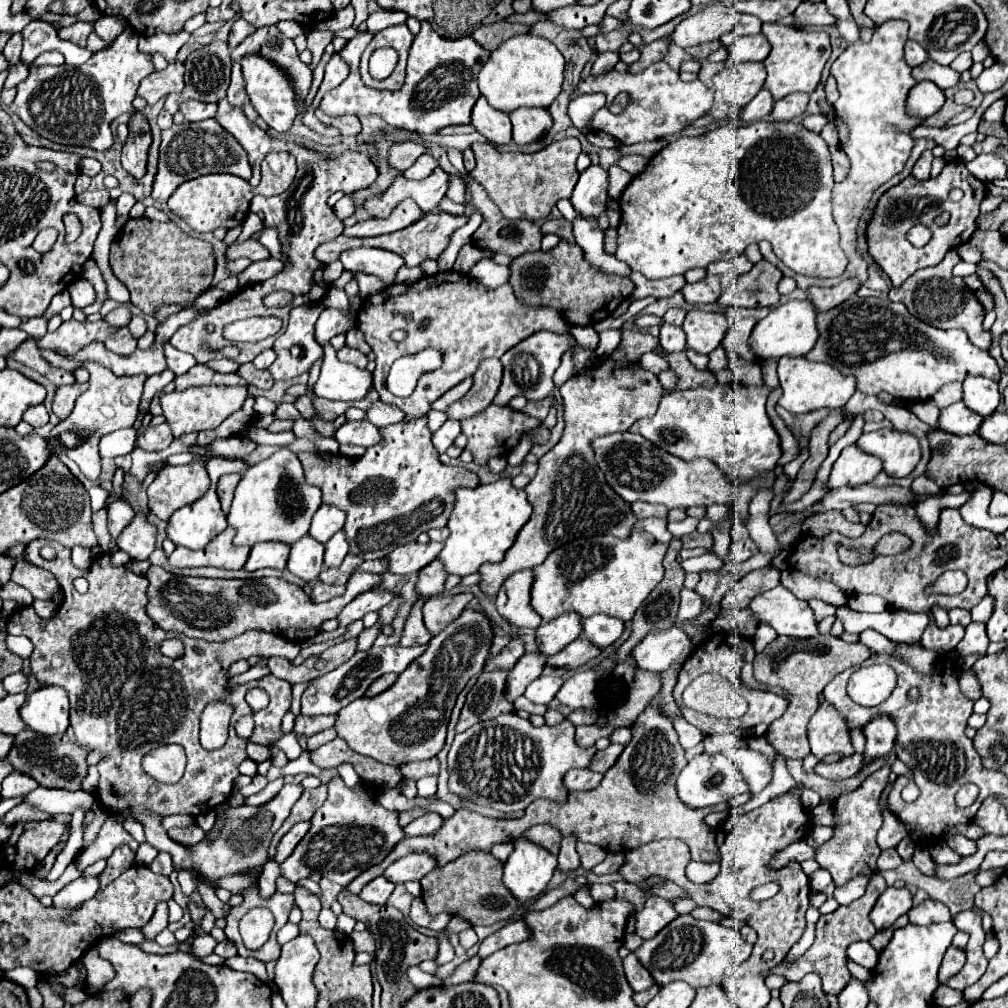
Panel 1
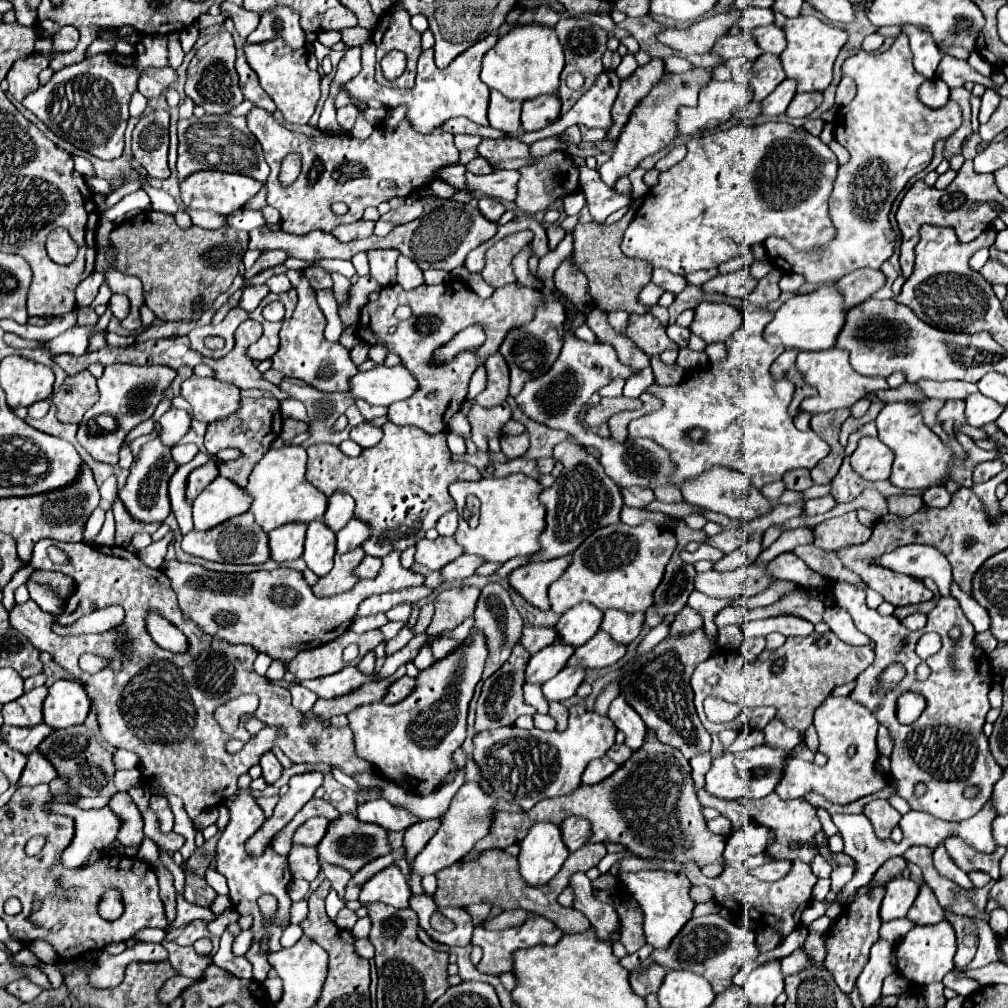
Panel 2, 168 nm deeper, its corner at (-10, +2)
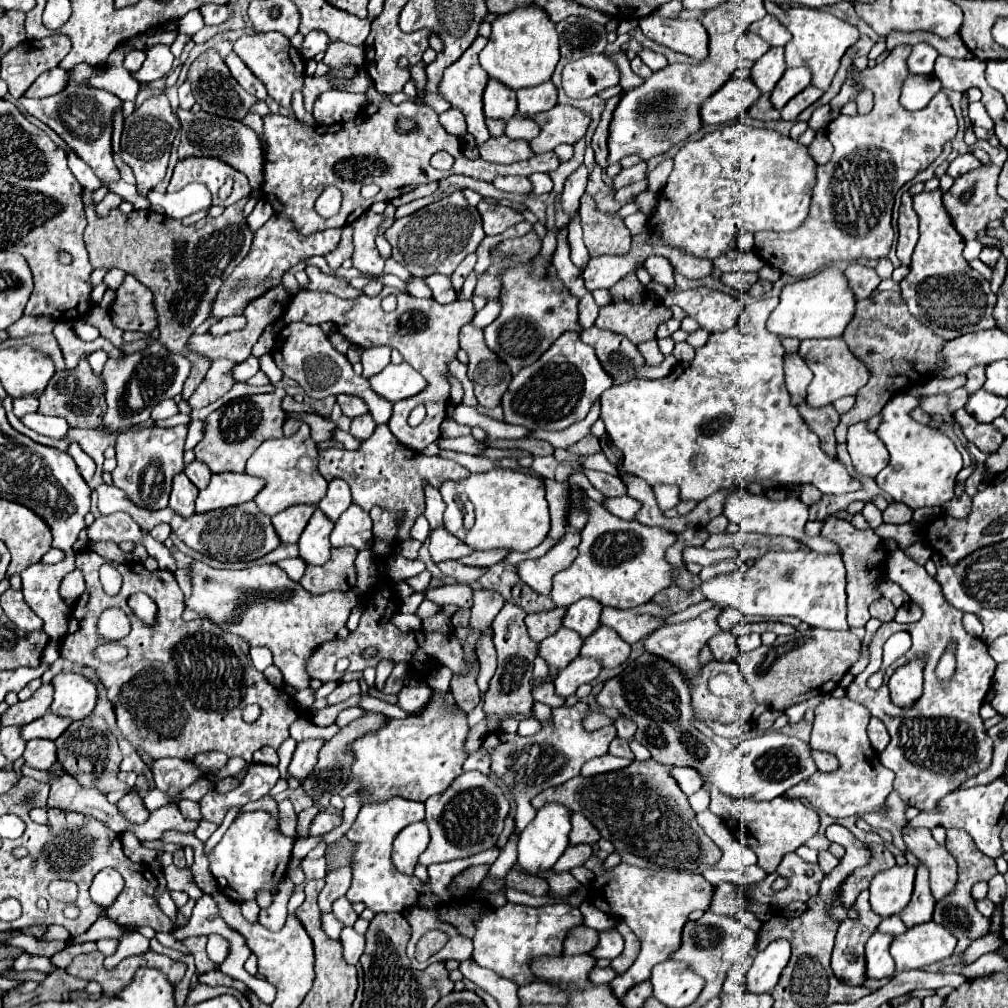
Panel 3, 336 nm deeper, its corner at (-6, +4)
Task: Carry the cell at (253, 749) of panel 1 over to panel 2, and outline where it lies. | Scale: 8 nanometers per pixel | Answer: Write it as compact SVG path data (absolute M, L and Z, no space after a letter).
M267 751L267 753L261 757L259 765L261 765L261 769L263 769L263 777L265 777L267 783L275 783L275 781L279 779L281 771L283 771L281 763L277 761L277 757L275 757L271 751Z

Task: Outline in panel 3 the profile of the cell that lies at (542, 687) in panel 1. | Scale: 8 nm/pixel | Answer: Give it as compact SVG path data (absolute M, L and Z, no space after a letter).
M587 657L573 659L563 671L559 671L555 679L555 693L561 697L573 695L579 685L591 683L593 679L597 679L601 669L603 667L599 667L599 661L595 659L587 659Z

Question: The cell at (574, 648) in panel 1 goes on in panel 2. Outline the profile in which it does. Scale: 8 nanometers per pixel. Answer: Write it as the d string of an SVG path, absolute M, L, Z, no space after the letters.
M597 631L595 637L591 637L587 643L583 643L581 647L575 649L575 653L569 657L567 665L571 667L591 667L591 669L599 669L599 667L607 667L615 661L619 661L625 655L627 647L621 643L615 643L605 631Z

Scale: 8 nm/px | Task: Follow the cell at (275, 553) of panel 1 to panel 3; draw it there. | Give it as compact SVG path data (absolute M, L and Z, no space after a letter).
M295 505L295 507L285 509L283 513L277 513L275 517L271 517L281 541L297 543L315 509L317 509L315 505Z

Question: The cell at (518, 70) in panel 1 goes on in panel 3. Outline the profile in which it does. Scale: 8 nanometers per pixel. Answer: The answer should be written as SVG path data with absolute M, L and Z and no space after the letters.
M537 5L519 7L507 15L499 15L491 23L491 29L489 43L479 53L481 67L489 73L489 77L499 79L515 91L551 79L559 61L559 35L545 9L539 9Z

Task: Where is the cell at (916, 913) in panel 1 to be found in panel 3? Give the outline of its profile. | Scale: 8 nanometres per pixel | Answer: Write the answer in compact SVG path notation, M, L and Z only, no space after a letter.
M919 863L913 897L907 903L907 907L899 913L899 917L907 927L915 927L915 925L931 921L933 907L935 907L935 899L933 899L931 889L929 889L929 871L923 863Z

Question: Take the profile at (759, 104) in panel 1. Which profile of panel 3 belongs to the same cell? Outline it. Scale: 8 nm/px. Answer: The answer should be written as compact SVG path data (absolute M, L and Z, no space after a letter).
M789 67L779 79L779 85L775 85L771 93L773 107L783 109L791 97L801 93L809 85L811 85L811 71L807 67Z

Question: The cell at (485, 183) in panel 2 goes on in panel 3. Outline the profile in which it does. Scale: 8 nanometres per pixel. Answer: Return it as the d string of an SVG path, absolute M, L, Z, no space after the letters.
M497 177L495 181L495 187L501 189L501 191L509 191L509 193L531 193L533 191L533 185L529 181L529 177Z

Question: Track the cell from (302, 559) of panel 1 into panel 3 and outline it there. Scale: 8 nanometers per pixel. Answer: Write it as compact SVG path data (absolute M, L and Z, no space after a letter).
M319 509L309 519L301 539L299 539L299 555L309 565L323 565L331 557L329 535L333 531L333 521L323 515Z

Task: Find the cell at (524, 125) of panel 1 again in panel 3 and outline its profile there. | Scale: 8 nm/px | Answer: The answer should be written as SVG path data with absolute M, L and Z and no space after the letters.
M545 81L537 87L525 87L517 91L519 113L535 115L557 105L557 87L551 81Z

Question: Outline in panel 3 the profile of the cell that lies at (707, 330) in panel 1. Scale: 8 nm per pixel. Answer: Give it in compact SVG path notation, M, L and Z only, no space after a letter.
M695 287L687 291L669 289L665 295L665 305L679 305L709 333L731 329L744 308L737 297L707 287Z

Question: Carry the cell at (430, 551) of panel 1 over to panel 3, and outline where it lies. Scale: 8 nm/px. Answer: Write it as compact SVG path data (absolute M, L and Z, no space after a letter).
M439 525L431 535L429 553L431 553L431 559L435 563L439 563L439 561L461 559L465 555L471 555L473 549L469 545L465 545L463 541L459 541L455 535L447 533L447 529L443 525Z

